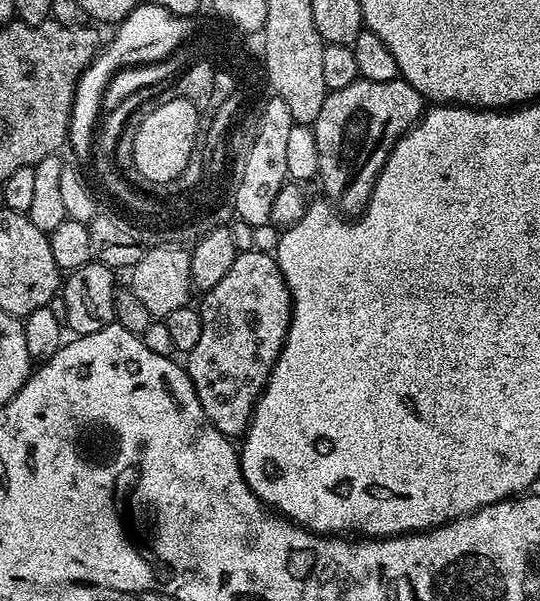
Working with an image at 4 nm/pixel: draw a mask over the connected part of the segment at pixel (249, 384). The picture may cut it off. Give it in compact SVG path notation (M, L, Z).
M254 250L238 252L229 273L225 273L225 277L221 277L221 281L217 281L202 299L203 304L197 307L201 317L201 338L191 351L186 352L185 370L193 381L193 389L201 401L201 409L205 409L207 420L223 435L239 437L246 432L255 411L255 402L265 389L273 365L279 360L285 345L291 324L291 294L274 254Z

